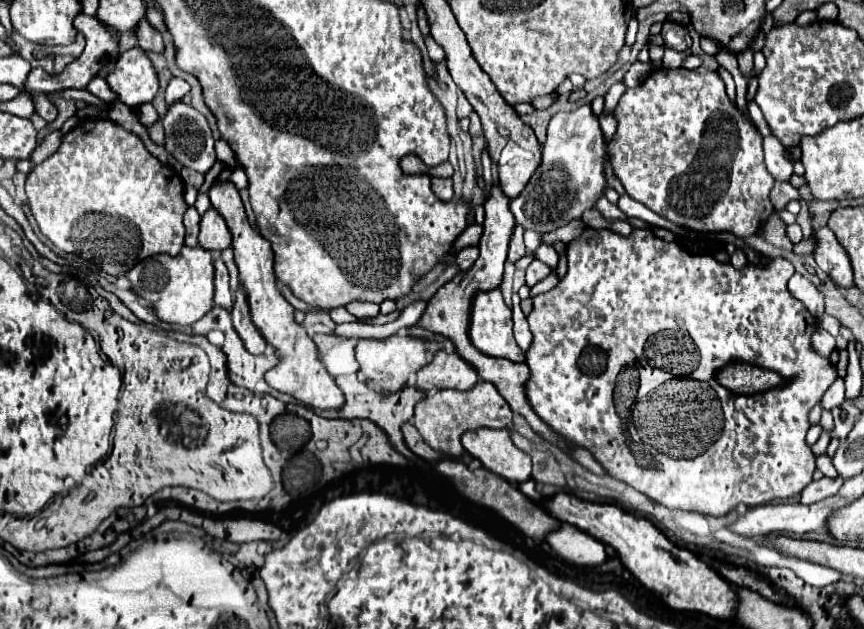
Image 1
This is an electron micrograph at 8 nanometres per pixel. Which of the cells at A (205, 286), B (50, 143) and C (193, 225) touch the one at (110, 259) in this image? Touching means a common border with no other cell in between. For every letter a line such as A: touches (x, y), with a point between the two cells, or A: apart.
A: touches (155, 255)
B: touches (50, 155)
C: touches (184, 226)

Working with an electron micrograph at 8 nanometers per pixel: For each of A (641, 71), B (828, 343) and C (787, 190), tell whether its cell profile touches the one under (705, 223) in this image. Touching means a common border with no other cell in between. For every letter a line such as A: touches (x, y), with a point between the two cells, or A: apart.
A: touches (640, 82)
B: apart
C: touches (770, 198)

